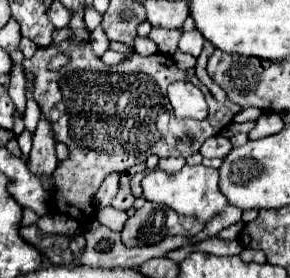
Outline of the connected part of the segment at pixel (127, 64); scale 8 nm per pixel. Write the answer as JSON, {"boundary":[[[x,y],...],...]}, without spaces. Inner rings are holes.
{"boundary":[[[62,40],[60,44],[38,48],[32,58],[22,60],[22,66],[24,72],[34,76],[32,98],[38,102],[42,116],[50,120],[56,142],[66,144],[70,150],[70,156],[62,160],[52,174],[56,190],[50,198],[50,204],[56,212],[66,214],[80,224],[86,220],[78,220],[78,216],[92,218],[96,214],[94,194],[104,176],[110,172],[120,174],[138,162],[146,162],[150,154],[160,158],[188,158],[200,150],[200,144],[206,138],[220,134],[234,118],[224,104],[212,98],[210,90],[196,76],[188,76],[184,70],[180,70],[174,58],[168,54],[152,54],[144,58],[134,52],[124,62],[106,66],[94,56],[90,44],[80,48],[70,40]],[[60,52],[70,56],[70,64],[52,74],[46,70],[46,64],[54,54]],[[176,80],[190,80],[204,92],[208,116],[202,122],[176,120],[166,96],[166,88]],[[188,136],[194,140],[190,142]]]}

